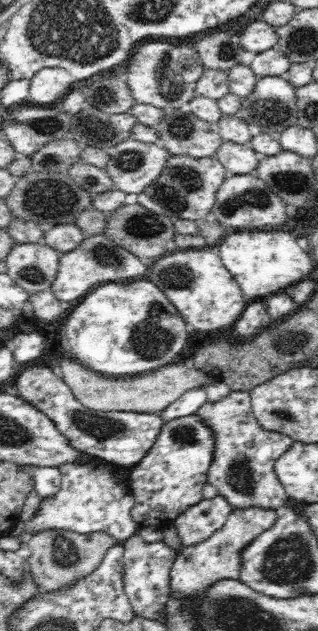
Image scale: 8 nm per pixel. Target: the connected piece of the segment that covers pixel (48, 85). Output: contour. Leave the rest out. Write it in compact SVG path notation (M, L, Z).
M44 68L30 78L31 104L51 106L58 104L72 89L75 78L62 68Z

